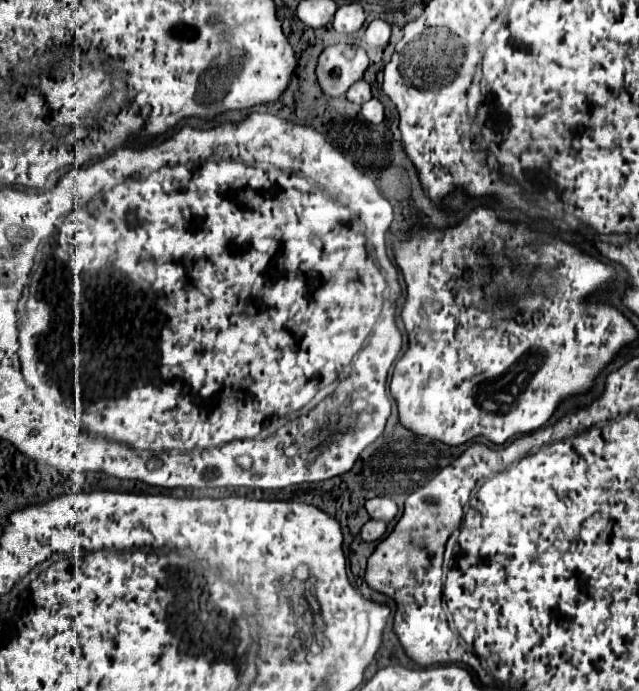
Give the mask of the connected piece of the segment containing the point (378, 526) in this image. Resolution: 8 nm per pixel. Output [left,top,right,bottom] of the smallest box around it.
[361,520,387,542]

